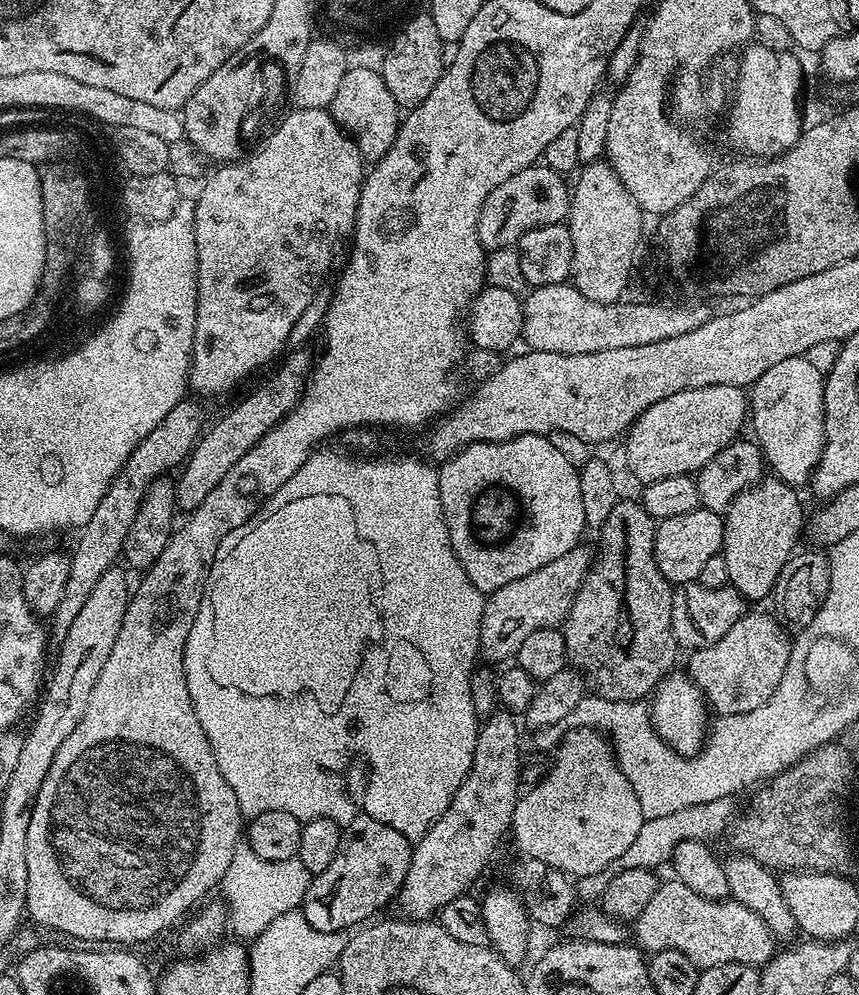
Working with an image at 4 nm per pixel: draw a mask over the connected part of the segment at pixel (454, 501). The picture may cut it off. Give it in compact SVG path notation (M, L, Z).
M526 434L502 442L469 444L443 461L438 471L438 490L454 554L480 592L490 594L506 586L506 582L526 578L526 574L542 570L542 566L554 562L554 558L562 558L562 554L581 543L580 535L586 532L586 525L580 474L566 462L548 436Z

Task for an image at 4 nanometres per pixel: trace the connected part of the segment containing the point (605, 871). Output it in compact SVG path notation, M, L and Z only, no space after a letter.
M727 796L726 798L714 799L711 802L702 802L693 806L686 806L685 809L678 810L677 813L666 814L665 817L652 818L645 820L642 829L638 832L634 842L630 844L629 849L625 851L619 858L614 858L609 865L604 866L601 871L596 872L596 874L584 875L577 879L575 883L577 899L584 903L585 905L593 905L597 903L604 895L605 888L622 874L625 870L634 869L659 869L658 866L664 864L667 865L671 859L674 852L674 847L678 846L678 843L682 841L692 841L692 840L702 840L705 842L714 840L714 837L720 835L722 832L727 833L729 829L733 827L734 821L738 816L738 808L736 812L737 801L733 797Z

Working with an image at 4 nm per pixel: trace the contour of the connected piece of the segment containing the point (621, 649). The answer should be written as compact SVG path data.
M617 499L614 510L610 510L610 518L606 518L606 522L598 530L598 536L600 536L598 559L589 568L586 578L582 582L582 586L572 603L572 611L569 612L567 620L562 625L566 650L568 651L568 664L583 676L585 685L595 695L606 698L607 700L644 700L645 698L651 697L655 693L656 685L665 676L669 675L674 668L672 663L676 660L676 652L678 653L678 645L674 638L674 626L670 622L674 588L673 585L668 583L668 579L664 577L662 570L658 570L658 562L654 558L654 538L656 537L657 523L658 521L648 513L639 499Z

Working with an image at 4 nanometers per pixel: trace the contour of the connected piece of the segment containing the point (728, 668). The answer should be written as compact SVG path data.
M749 611L718 642L697 648L688 660L687 675L700 688L700 693L713 713L733 716L758 710L782 682L792 657L793 641L785 625L775 615Z

